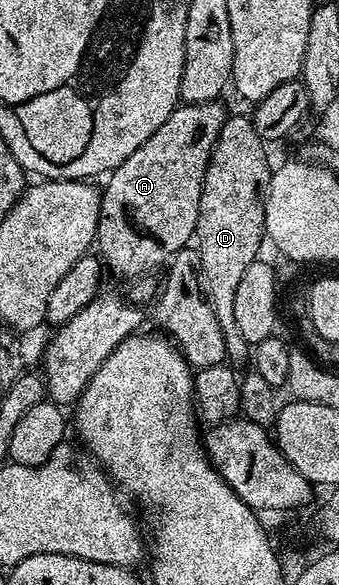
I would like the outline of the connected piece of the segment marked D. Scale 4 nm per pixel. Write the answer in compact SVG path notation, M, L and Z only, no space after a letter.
M240 114L225 117L222 132L218 132L218 140L210 152L210 160L206 168L206 176L202 184L202 196L198 208L198 224L194 235L195 245L202 260L202 280L204 291L208 293L210 304L214 308L214 316L218 316L218 324L226 340L226 359L233 367L247 367L250 362L250 344L238 332L234 324L234 292L238 292L238 284L250 268L260 257L260 245L265 245L264 233L264 196L268 193L268 180L272 177L273 167L268 166L266 143L258 136L251 117Z

